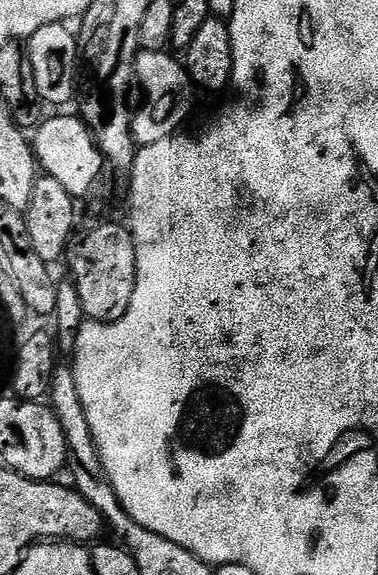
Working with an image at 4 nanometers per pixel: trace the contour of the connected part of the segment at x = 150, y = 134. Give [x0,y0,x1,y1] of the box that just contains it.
[131,49,197,147]

